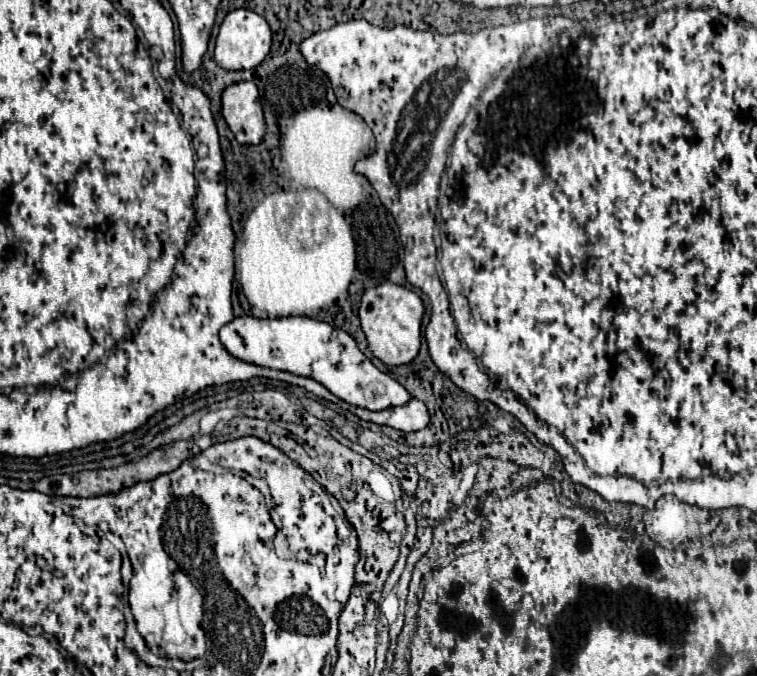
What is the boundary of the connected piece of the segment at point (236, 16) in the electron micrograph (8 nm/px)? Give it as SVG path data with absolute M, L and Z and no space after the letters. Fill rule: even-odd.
M246 8L232 10L220 24L220 34L216 38L214 48L214 62L224 70L250 70L256 68L268 56L270 44L272 44L272 32L262 16Z

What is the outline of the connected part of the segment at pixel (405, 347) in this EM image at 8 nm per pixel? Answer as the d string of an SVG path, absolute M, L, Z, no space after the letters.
M384 282L376 288L368 288L362 294L358 316L360 316L362 332L366 334L368 340L368 348L378 360L382 360L388 366L402 366L418 356L422 344L420 328L424 318L424 302L416 292L404 286L396 286L392 282Z

